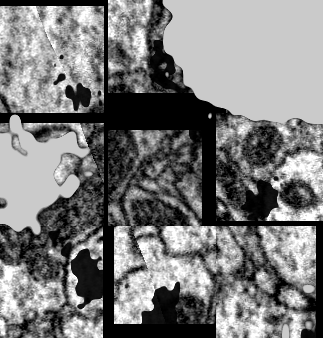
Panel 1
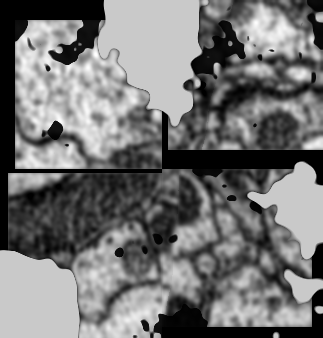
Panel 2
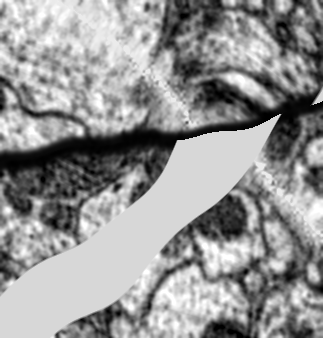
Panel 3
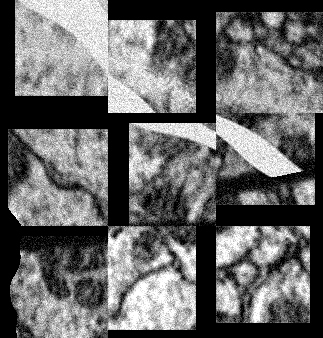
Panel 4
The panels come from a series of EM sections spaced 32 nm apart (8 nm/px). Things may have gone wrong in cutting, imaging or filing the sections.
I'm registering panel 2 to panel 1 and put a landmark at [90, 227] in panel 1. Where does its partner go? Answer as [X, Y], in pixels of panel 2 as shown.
[93, 231]

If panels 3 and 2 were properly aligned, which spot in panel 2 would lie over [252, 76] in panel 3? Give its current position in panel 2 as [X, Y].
[267, 61]

